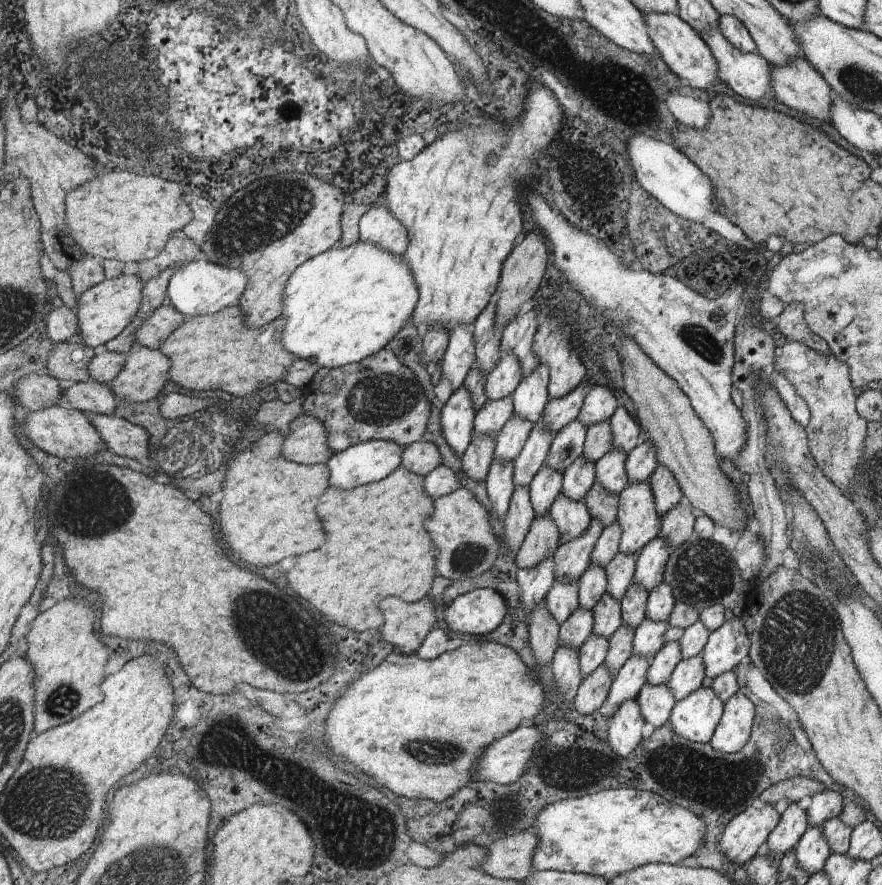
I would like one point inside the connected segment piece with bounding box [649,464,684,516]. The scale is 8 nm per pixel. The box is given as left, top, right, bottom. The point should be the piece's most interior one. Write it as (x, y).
(667, 493)

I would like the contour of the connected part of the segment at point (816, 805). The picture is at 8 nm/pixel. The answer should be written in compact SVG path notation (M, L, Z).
M824 789L811 797L812 802L806 809L806 816L808 816L809 825L813 826L823 826L830 818L839 816L845 802L840 792L830 789Z

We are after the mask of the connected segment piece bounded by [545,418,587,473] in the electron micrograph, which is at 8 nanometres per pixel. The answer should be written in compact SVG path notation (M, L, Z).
M577 418L566 424L552 441L546 466L564 472L576 458L583 454L587 427Z

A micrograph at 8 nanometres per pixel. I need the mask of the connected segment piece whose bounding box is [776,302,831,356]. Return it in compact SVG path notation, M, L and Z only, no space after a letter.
M800 302L787 304L783 314L777 316L776 322L778 330L786 336L788 341L800 341L812 350L820 352L822 356L830 356L828 343L810 330L804 316L804 306Z

